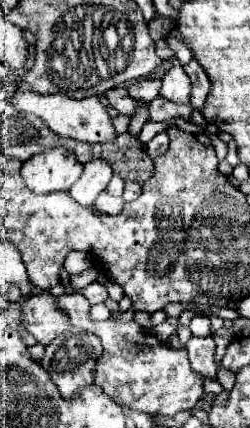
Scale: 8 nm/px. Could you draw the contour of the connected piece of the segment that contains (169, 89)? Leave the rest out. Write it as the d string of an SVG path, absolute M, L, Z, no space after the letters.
M172 66L168 72L164 72L160 96L170 102L190 104L190 80L182 66Z

